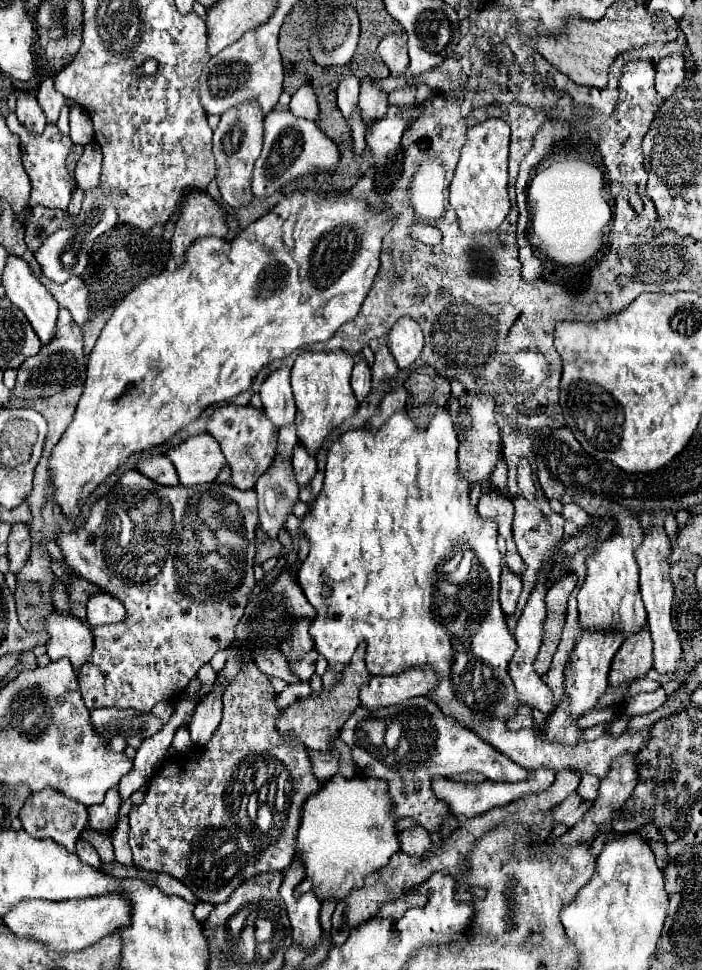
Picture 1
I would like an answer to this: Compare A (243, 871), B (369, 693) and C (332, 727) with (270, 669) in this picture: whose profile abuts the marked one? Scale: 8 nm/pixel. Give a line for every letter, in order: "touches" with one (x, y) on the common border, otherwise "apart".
A: touches (259, 668)
B: apart
C: apart

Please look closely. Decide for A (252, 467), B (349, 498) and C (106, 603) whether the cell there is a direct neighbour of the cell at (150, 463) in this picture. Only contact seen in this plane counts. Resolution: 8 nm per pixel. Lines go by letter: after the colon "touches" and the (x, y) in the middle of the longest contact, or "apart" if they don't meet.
A: apart
B: apart
C: apart

